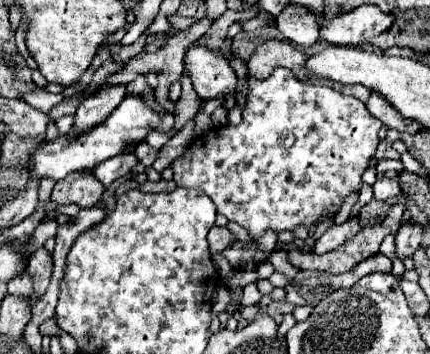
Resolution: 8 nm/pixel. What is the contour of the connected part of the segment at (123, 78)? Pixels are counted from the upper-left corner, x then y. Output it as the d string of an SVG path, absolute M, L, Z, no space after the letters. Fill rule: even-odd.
M201 19L201 21L195 21L185 33L181 31L181 33L177 33L177 35L173 35L171 39L167 39L165 41L165 45L159 49L159 51L155 51L155 53L147 53L147 51L141 51L139 55L135 55L121 71L117 71L117 73L113 73L113 75L109 75L101 85L97 85L97 89L101 89L103 85L107 85L107 81L111 81L111 85L127 85L127 83L131 83L137 75L145 75L145 73L149 73L149 71L153 71L153 73L157 73L157 81L159 81L159 85L157 85L157 89L155 89L155 95L157 95L157 101L167 109L167 111L173 111L173 103L171 103L171 99L169 99L169 85L171 83L175 83L175 81L179 81L179 77L181 77L181 73L183 73L183 53L185 53L185 49L187 49L187 45L191 45L191 43L195 43L199 37L203 37L205 33L207 33L207 29L211 27L211 21L209 19Z

